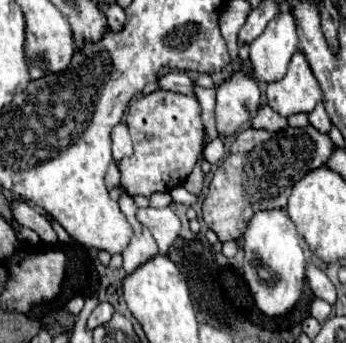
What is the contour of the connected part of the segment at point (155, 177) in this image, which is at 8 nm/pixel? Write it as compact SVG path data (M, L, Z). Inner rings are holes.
M162 89L150 95L140 95L130 103L126 123L134 143L132 157L120 161L120 185L126 193L132 197L150 197L184 183L204 147L204 125L198 99Z

